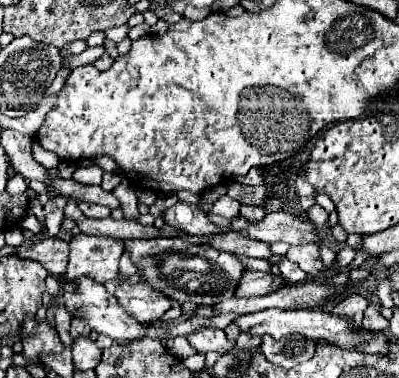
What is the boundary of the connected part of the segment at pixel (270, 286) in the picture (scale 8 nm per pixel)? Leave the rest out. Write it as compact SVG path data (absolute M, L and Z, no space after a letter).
M246 271L240 279L240 285L236 289L236 297L252 297L252 295L264 295L274 293L280 289L284 277L272 275L272 273L260 273L260 271Z

